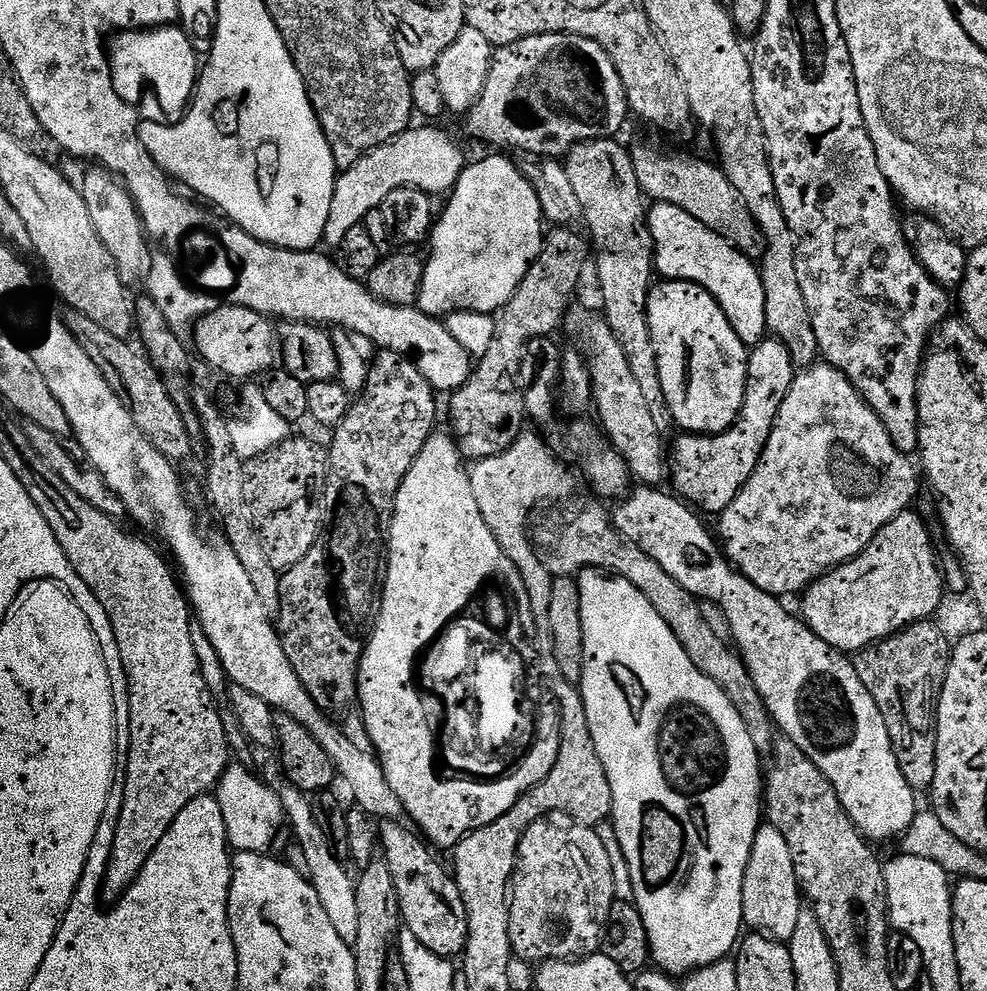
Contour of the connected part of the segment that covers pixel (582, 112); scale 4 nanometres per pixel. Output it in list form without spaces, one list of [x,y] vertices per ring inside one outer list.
[[[542,34],[541,36],[522,38],[513,44],[499,45],[493,51],[492,65],[490,66],[490,74],[486,78],[486,86],[482,90],[478,102],[466,113],[466,120],[468,120],[469,134],[474,139],[481,140],[484,144],[493,144],[496,147],[493,149],[508,150],[504,148],[513,148],[516,152],[529,152],[532,155],[529,157],[532,158],[564,158],[567,157],[568,152],[578,142],[607,140],[619,137],[620,127],[623,126],[624,119],[629,119],[629,116],[630,109],[628,107],[628,99],[626,98],[626,90],[622,86],[622,78],[610,58],[610,54],[606,54],[606,50],[602,46],[598,46],[598,42],[594,42],[590,38],[582,38],[581,36]]]

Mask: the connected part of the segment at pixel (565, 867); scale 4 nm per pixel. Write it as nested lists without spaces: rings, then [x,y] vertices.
[[[547,819],[535,820],[526,830],[516,855],[516,873],[512,875],[510,885],[510,942],[517,961],[529,960],[533,966],[539,966],[549,960],[582,960],[586,956],[597,955],[601,951],[604,938],[604,927],[610,914],[610,906],[617,900],[614,888],[614,870],[610,866],[610,858],[606,855],[606,846],[602,846],[602,838],[598,838],[595,827],[568,826],[559,828],[556,824],[548,824]]]

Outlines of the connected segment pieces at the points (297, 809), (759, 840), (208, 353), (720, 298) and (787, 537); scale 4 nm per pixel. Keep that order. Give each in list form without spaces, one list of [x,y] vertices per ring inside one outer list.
[[[287,782],[281,783],[278,791],[280,801],[284,807],[284,815],[287,823],[292,824],[292,832],[295,843],[300,844],[302,853],[306,856],[309,872],[307,877],[311,880],[314,890],[318,890],[318,898],[322,906],[326,909],[334,930],[338,930],[338,935],[342,942],[355,945],[358,938],[358,894],[356,893],[356,880],[354,876],[344,869],[345,865],[336,857],[332,849],[332,843],[326,838],[326,834],[318,826],[318,818],[314,818],[312,800],[309,793],[303,792],[301,788],[296,788]]]
[[[761,823],[754,838],[750,862],[746,862],[746,870],[742,878],[744,923],[753,933],[786,942],[794,938],[794,929],[798,926],[801,907],[802,893],[800,882],[794,874],[790,846],[786,846],[786,838],[782,838],[782,834],[774,825]]]
[[[224,302],[221,308],[214,308],[205,311],[195,321],[196,348],[214,371],[232,380],[248,382],[277,363],[278,332],[275,327],[272,329],[273,321],[269,317],[231,302]]]
[[[653,203],[646,212],[652,235],[654,268],[668,282],[687,282],[704,288],[722,306],[734,334],[749,346],[761,344],[769,335],[766,326],[766,290],[762,286],[759,267],[743,256],[726,238],[714,234],[710,226],[702,226],[698,218],[678,210],[678,206]]]
[[[817,362],[811,368],[797,371],[794,382],[790,386],[790,394],[786,394],[786,402],[782,402],[782,410],[778,410],[778,418],[770,434],[770,442],[766,442],[754,474],[750,474],[746,486],[742,486],[738,498],[730,502],[726,511],[719,513],[718,540],[722,545],[722,551],[732,561],[736,571],[741,572],[750,582],[754,582],[758,590],[766,590],[766,594],[777,598],[792,596],[795,592],[796,595],[803,593],[804,589],[811,586],[820,576],[862,554],[862,550],[870,546],[870,542],[878,534],[878,530],[882,530],[882,526],[886,526],[894,518],[898,518],[898,514],[907,512],[913,507],[912,499],[916,496],[918,468],[914,460],[912,465],[912,460],[913,457],[909,453],[898,450],[894,446],[882,418],[878,418],[878,414],[874,414],[872,407],[860,397],[860,391],[849,382],[846,374],[842,374],[827,362]]]

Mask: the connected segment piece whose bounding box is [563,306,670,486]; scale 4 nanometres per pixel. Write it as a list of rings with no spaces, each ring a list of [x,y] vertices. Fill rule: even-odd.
[[[573,306],[568,309],[563,327],[581,344],[586,353],[588,373],[592,379],[594,405],[600,414],[599,427],[607,441],[622,454],[626,466],[632,472],[633,481],[644,486],[660,486],[669,479],[670,460],[666,455],[665,437],[654,426],[649,408],[638,381],[630,374],[630,362],[626,362],[626,350],[618,342],[614,330],[610,330],[607,320],[599,311],[591,312],[588,308]]]

